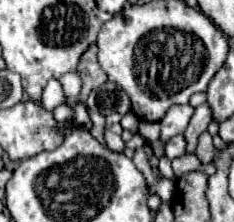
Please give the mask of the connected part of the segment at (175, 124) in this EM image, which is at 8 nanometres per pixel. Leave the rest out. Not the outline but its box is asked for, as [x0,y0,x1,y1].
[160,104,194,142]

